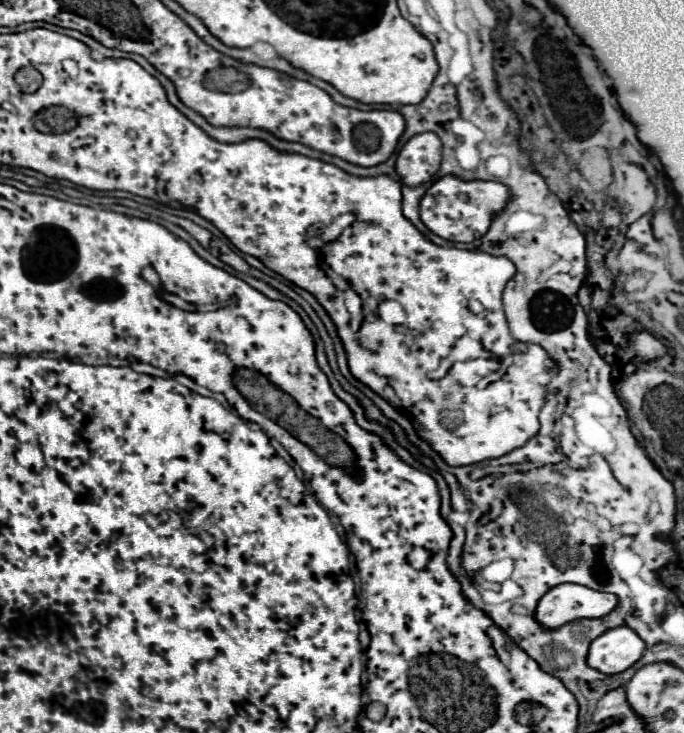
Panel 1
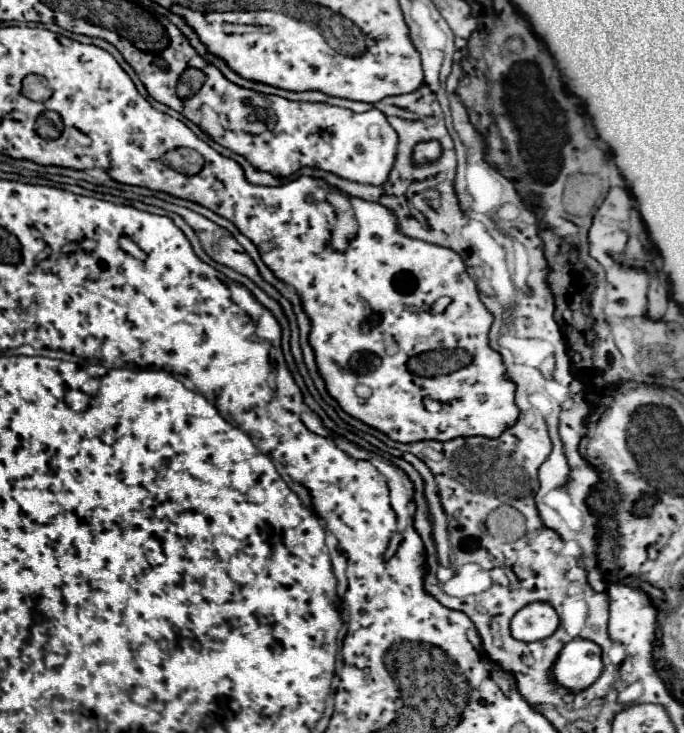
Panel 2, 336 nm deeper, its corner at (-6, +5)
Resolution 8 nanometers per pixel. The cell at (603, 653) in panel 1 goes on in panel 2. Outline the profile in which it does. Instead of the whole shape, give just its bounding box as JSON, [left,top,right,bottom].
[553,639,603,693]

